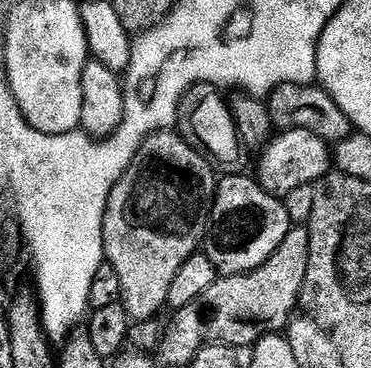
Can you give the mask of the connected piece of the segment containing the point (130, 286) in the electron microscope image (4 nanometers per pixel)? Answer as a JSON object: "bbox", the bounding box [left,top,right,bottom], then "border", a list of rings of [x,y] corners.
{"bbox":[105,129,219,321],"border":[[[173,129],[159,131],[142,142],[130,167],[110,193],[105,213],[105,254],[121,278],[130,320],[144,321],[162,314],[161,306],[164,308],[169,302],[171,283],[179,269],[183,269],[183,261],[198,254],[200,247],[197,246],[204,239],[206,242],[211,231],[209,219],[214,218],[219,182],[219,175],[213,170],[215,167],[208,154],[198,150],[184,134]]]}

